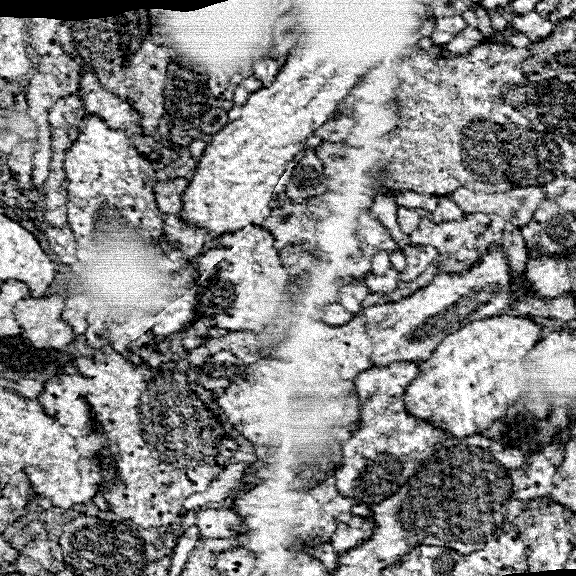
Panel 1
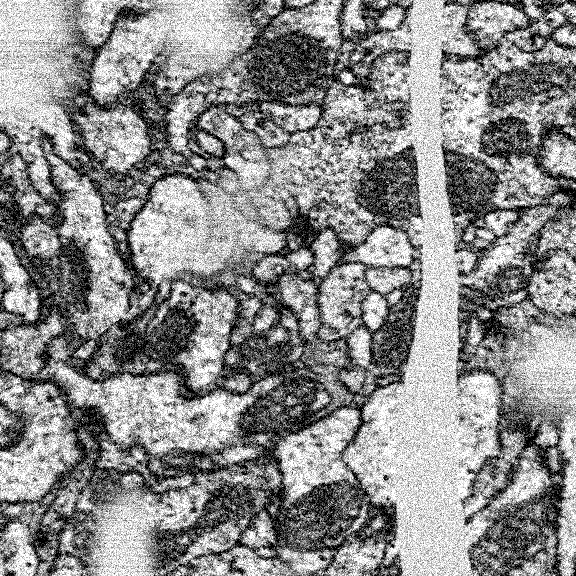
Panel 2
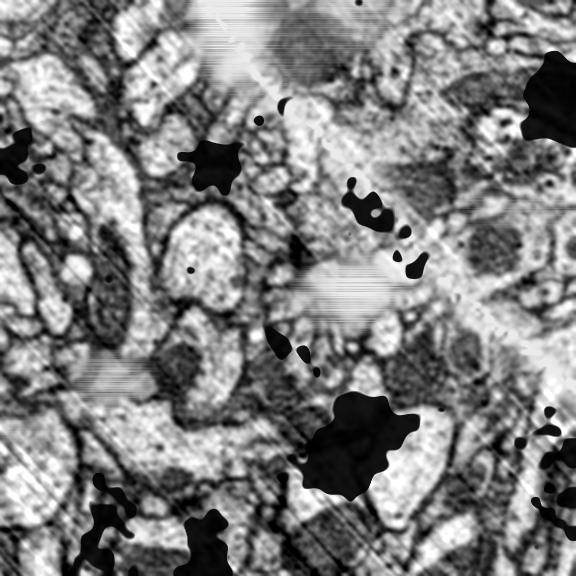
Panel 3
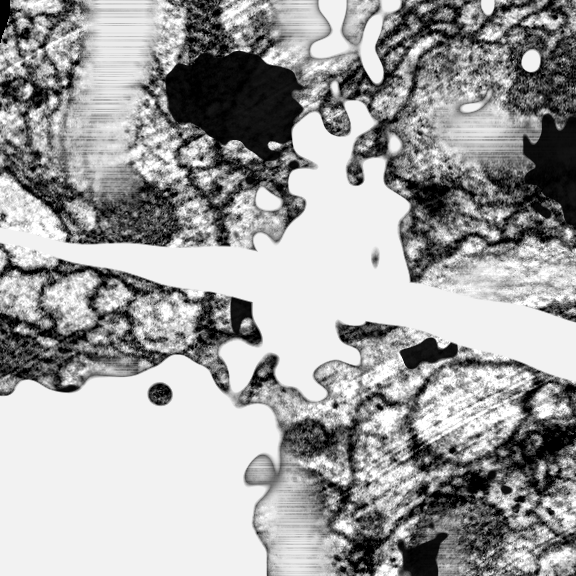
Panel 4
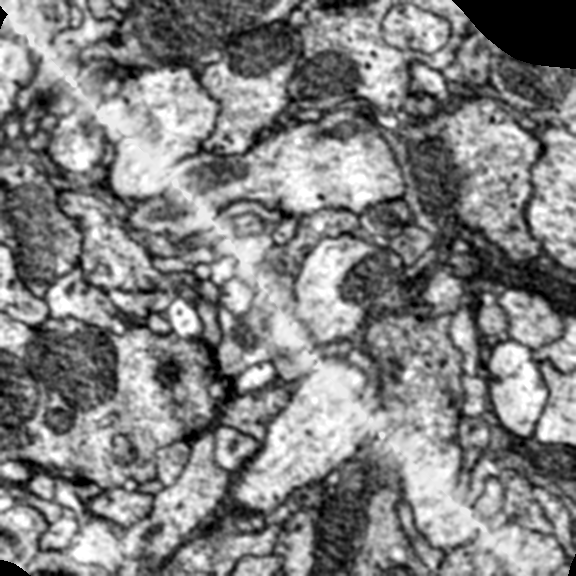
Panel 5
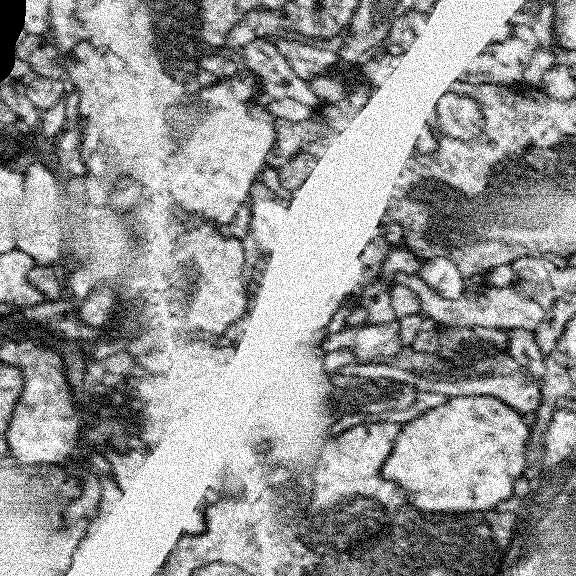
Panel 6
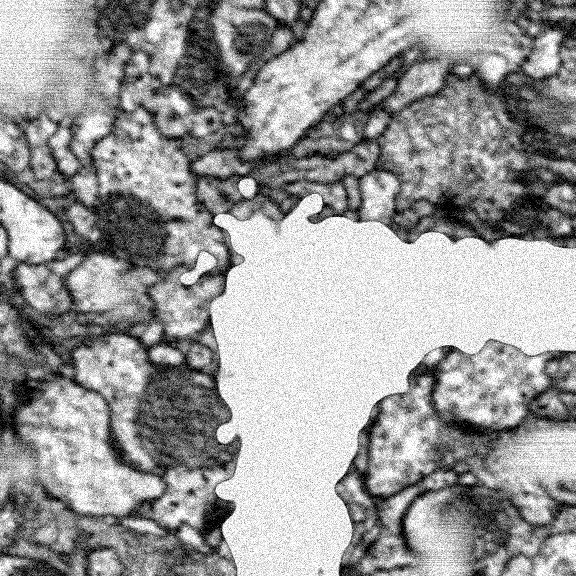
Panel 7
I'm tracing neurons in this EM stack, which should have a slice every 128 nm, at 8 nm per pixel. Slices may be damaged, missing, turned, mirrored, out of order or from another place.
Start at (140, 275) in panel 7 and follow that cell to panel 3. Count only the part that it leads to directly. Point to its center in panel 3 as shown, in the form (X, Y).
(26, 328)

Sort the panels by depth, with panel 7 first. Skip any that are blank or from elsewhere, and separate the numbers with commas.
7, 4, 1, 5, 6, 2, 3

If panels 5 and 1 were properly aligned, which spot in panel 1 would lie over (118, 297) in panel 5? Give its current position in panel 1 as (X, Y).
(475, 225)

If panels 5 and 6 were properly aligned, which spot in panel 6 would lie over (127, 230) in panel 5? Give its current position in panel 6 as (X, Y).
(509, 355)

